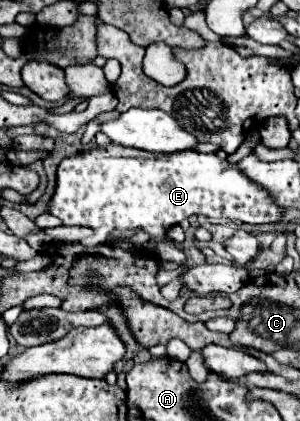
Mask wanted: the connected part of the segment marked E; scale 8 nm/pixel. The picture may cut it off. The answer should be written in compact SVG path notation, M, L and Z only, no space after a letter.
M109 143L105 147L81 149L75 155L65 157L57 169L57 189L49 203L51 215L59 217L65 225L85 225L97 231L97 243L105 243L107 235L113 231L135 231L143 229L151 235L149 245L155 247L159 241L171 241L167 229L181 223L191 215L207 217L227 217L233 221L249 225L279 223L283 209L273 201L267 189L251 181L237 163L219 159L217 155L207 153L149 153L143 149L131 149L123 145Z

